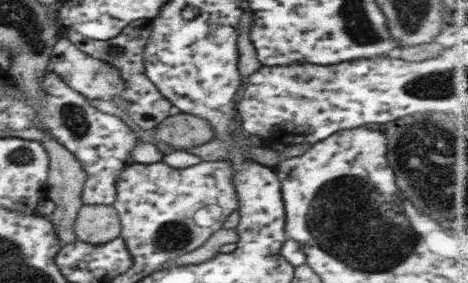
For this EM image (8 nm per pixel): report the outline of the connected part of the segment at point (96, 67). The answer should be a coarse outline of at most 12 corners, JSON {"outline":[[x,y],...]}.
{"outline":[[63,37],[47,69],[87,99],[126,88],[117,68]]}

